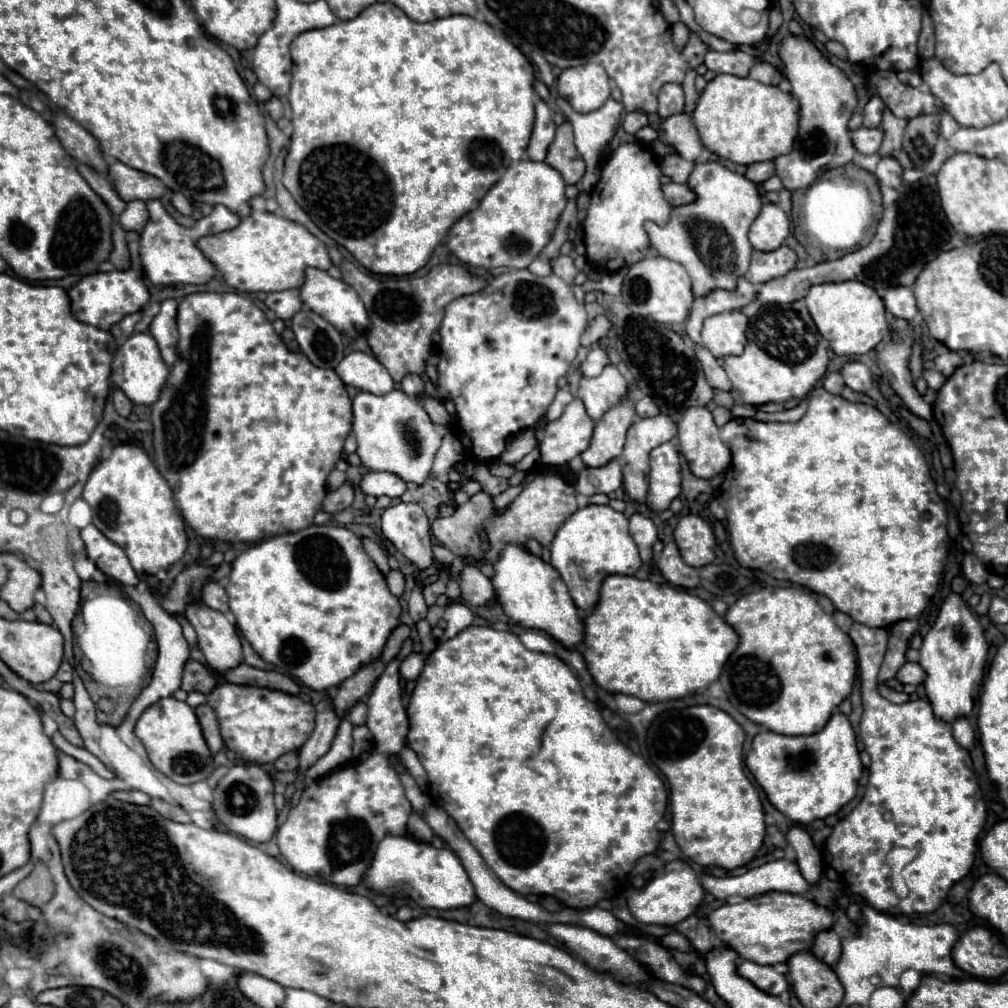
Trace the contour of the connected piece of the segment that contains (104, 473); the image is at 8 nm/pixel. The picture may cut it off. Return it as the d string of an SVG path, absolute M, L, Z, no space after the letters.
M132 444L114 446L112 456L92 468L82 498L90 504L94 526L120 544L138 574L156 574L178 562L188 546L184 518L176 508L168 482L160 476L150 456Z

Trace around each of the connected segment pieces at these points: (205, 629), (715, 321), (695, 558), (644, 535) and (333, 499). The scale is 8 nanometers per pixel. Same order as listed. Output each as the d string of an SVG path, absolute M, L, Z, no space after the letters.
M192 604L186 610L188 622L198 634L198 648L204 652L212 670L224 674L244 662L242 644L234 624L206 604Z
M742 310L720 312L704 320L702 344L716 356L740 356L746 344L746 326L748 318Z
M688 514L680 518L676 530L674 530L674 540L680 548L682 560L688 566L700 568L706 566L714 560L714 546L716 538L708 522L704 522L700 516Z
M632 514L630 516L630 534L640 550L642 562L644 562L644 570L648 570L650 558L652 558L652 546L656 542L656 526L650 518L642 516L642 514Z
M350 482L342 484L338 490L326 494L324 502L322 502L322 512L328 512L328 514L336 514L344 508L348 508L354 500L354 488Z

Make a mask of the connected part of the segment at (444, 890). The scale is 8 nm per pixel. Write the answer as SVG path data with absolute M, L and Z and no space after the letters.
M386 836L378 844L374 862L366 872L364 880L372 890L390 898L402 896L404 890L404 894L418 902L422 908L448 910L470 906L476 900L474 886L466 870L462 868L458 856L450 848L434 848L430 844L412 840L410 836Z

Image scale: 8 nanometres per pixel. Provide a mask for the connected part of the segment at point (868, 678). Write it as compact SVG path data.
M854 624L848 634L856 646L862 672L864 714L860 734L866 752L872 758L872 764L862 802L834 826L832 836L824 843L825 853L828 853L825 857L826 864L844 876L846 886L852 894L862 896L872 908L884 914L928 914L938 909L950 886L970 872L976 852L976 840L986 822L986 804L982 802L982 792L976 784L970 754L956 744L952 726L934 718L930 702L912 700L906 704L892 704L878 694L876 684L872 682L872 674L878 674L884 660L888 632L884 628Z

